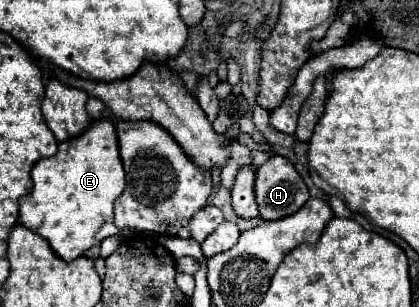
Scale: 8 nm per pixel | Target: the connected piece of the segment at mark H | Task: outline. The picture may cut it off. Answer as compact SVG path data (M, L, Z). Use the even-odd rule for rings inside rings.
M273 155L255 173L255 199L259 217L275 221L299 211L307 203L309 191L289 159Z

